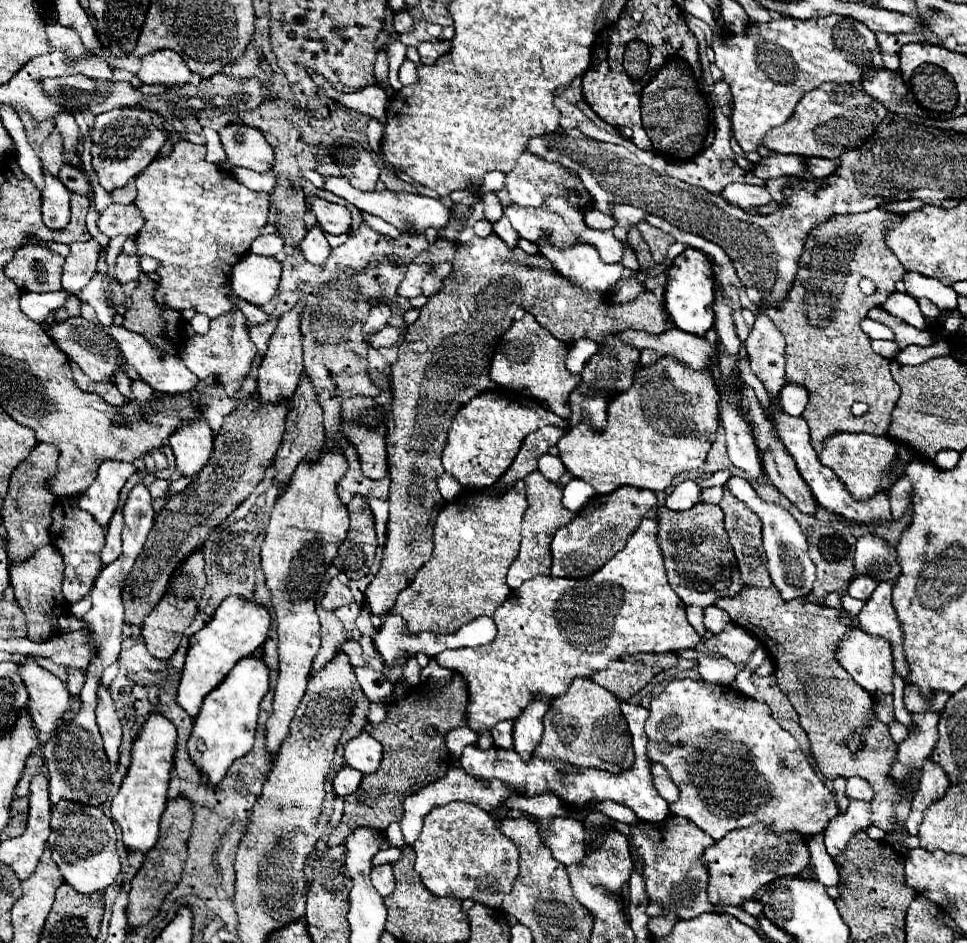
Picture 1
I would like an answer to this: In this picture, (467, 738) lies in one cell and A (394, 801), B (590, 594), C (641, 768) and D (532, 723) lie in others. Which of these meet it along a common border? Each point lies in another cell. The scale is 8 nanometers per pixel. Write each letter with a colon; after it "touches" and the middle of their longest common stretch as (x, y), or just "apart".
A: touches (445, 743)
B: touches (472, 729)
C: touches (464, 748)
D: apart

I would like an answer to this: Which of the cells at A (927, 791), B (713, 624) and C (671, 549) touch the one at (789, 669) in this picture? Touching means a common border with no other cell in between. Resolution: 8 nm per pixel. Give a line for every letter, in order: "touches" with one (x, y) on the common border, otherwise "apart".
A: touches (909, 811)
B: touches (724, 611)
C: touches (729, 597)

